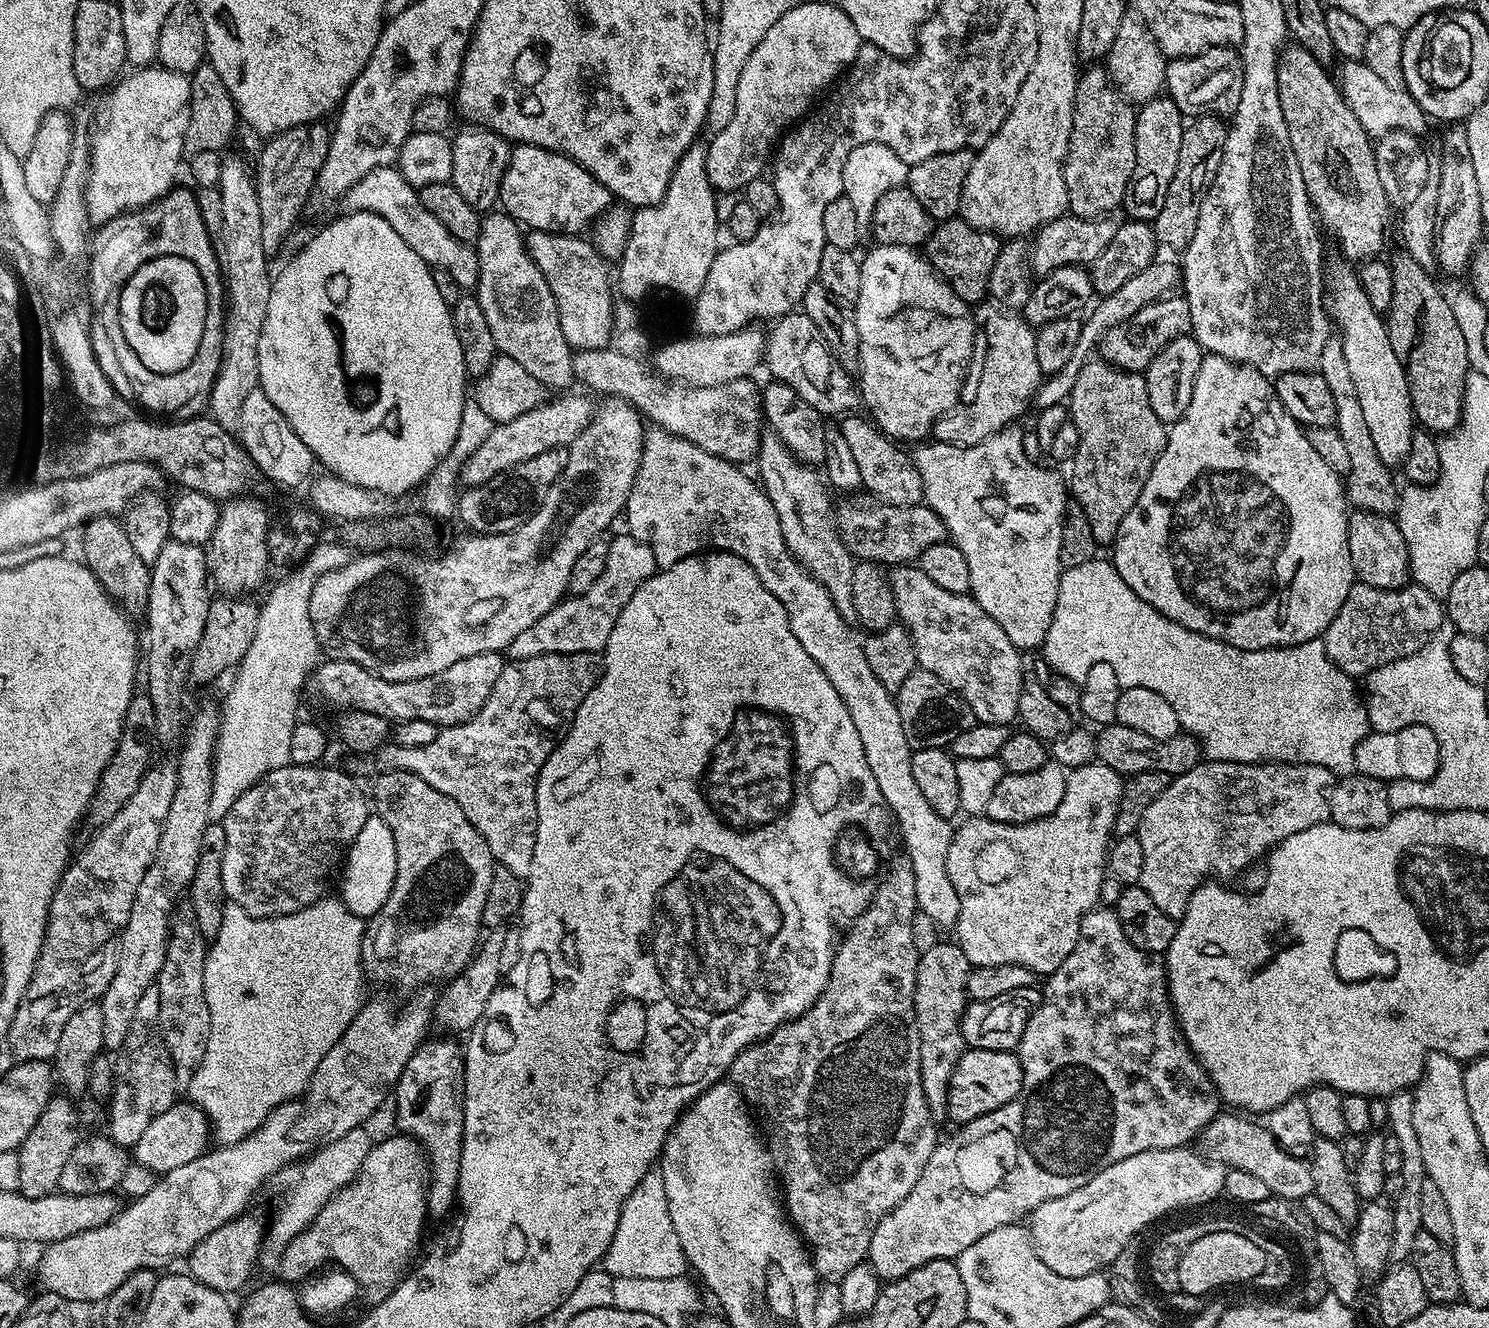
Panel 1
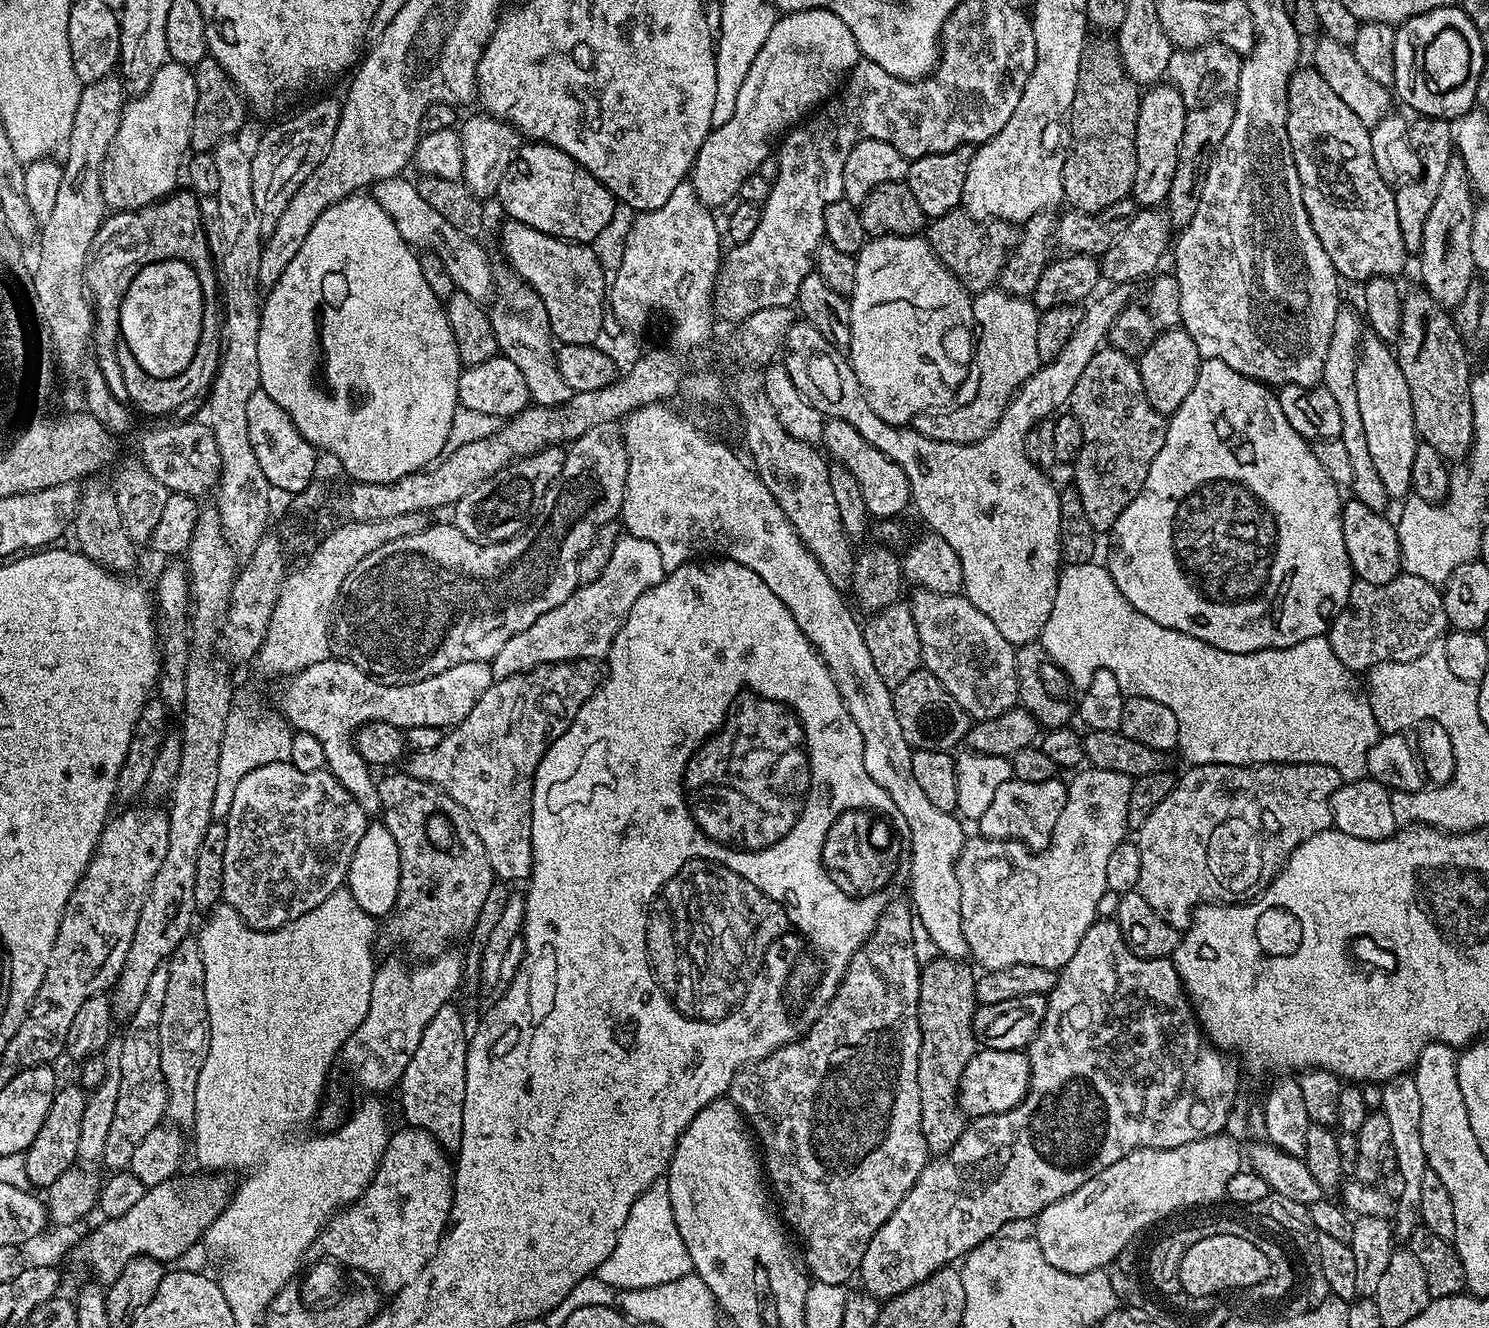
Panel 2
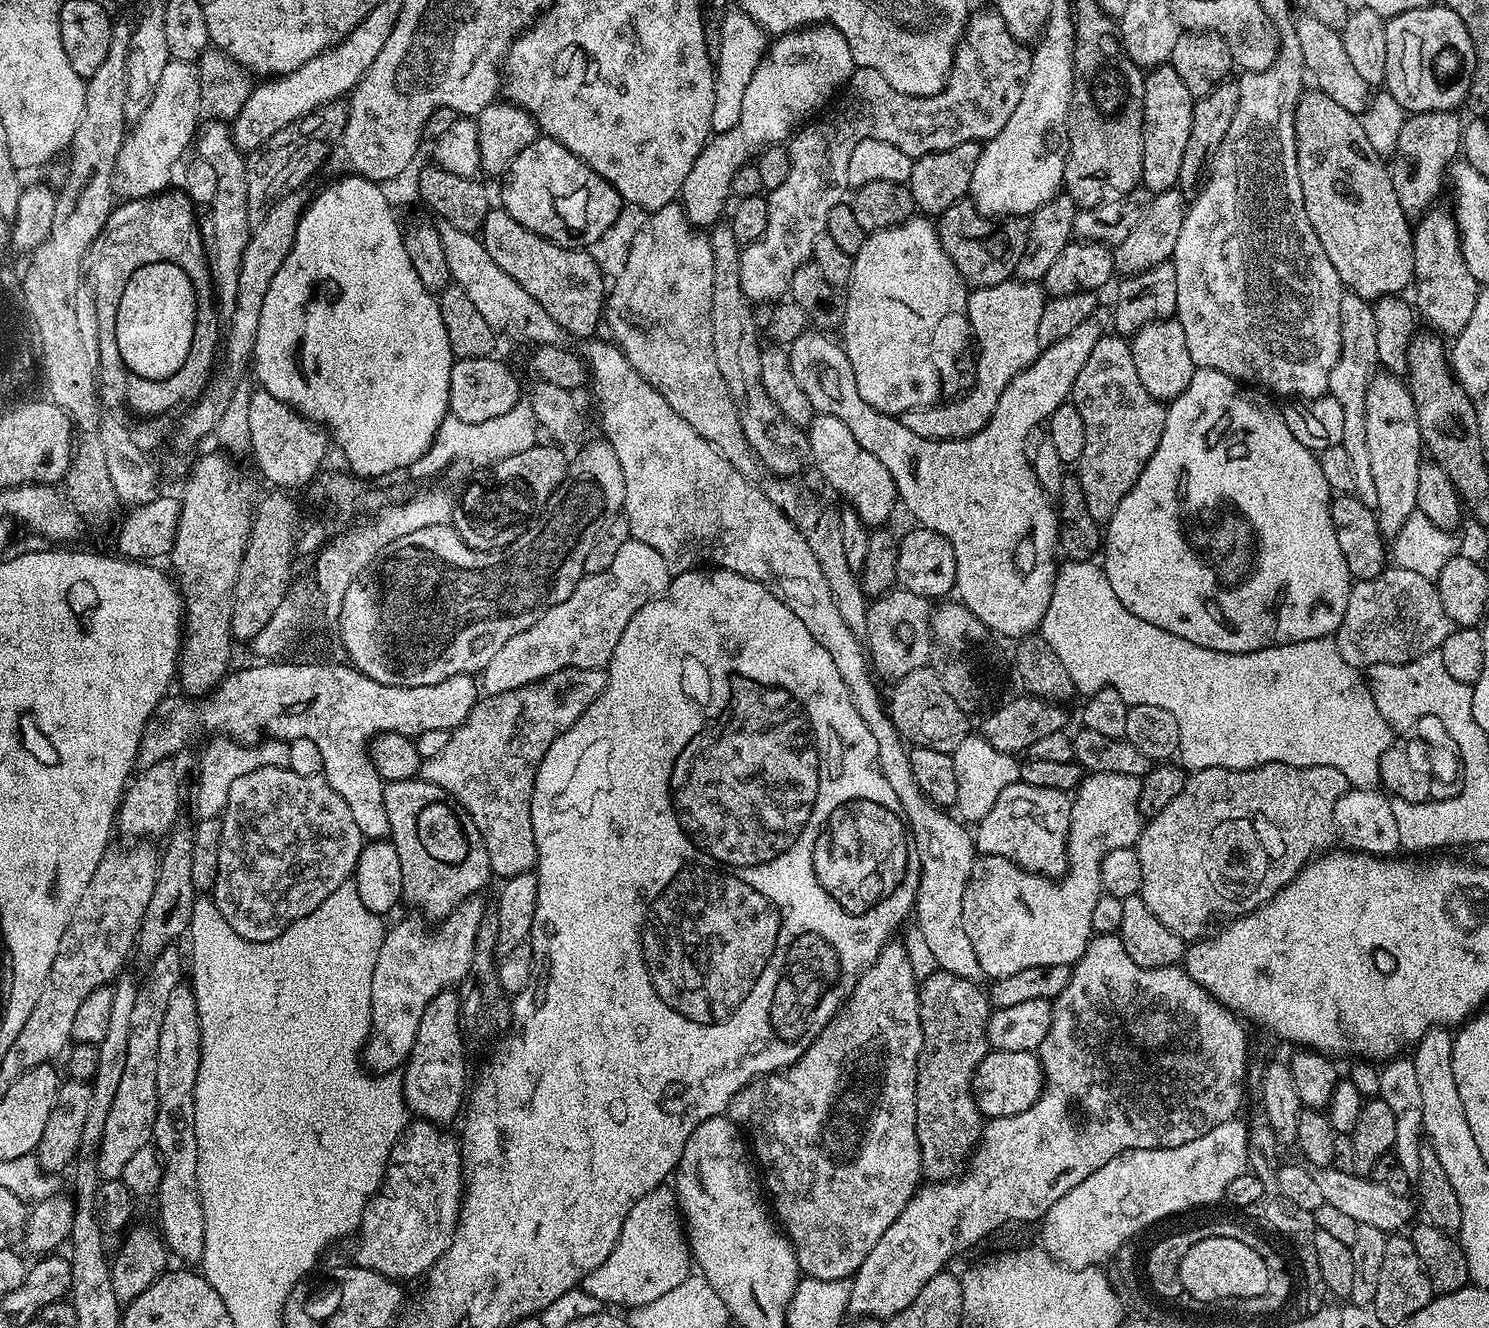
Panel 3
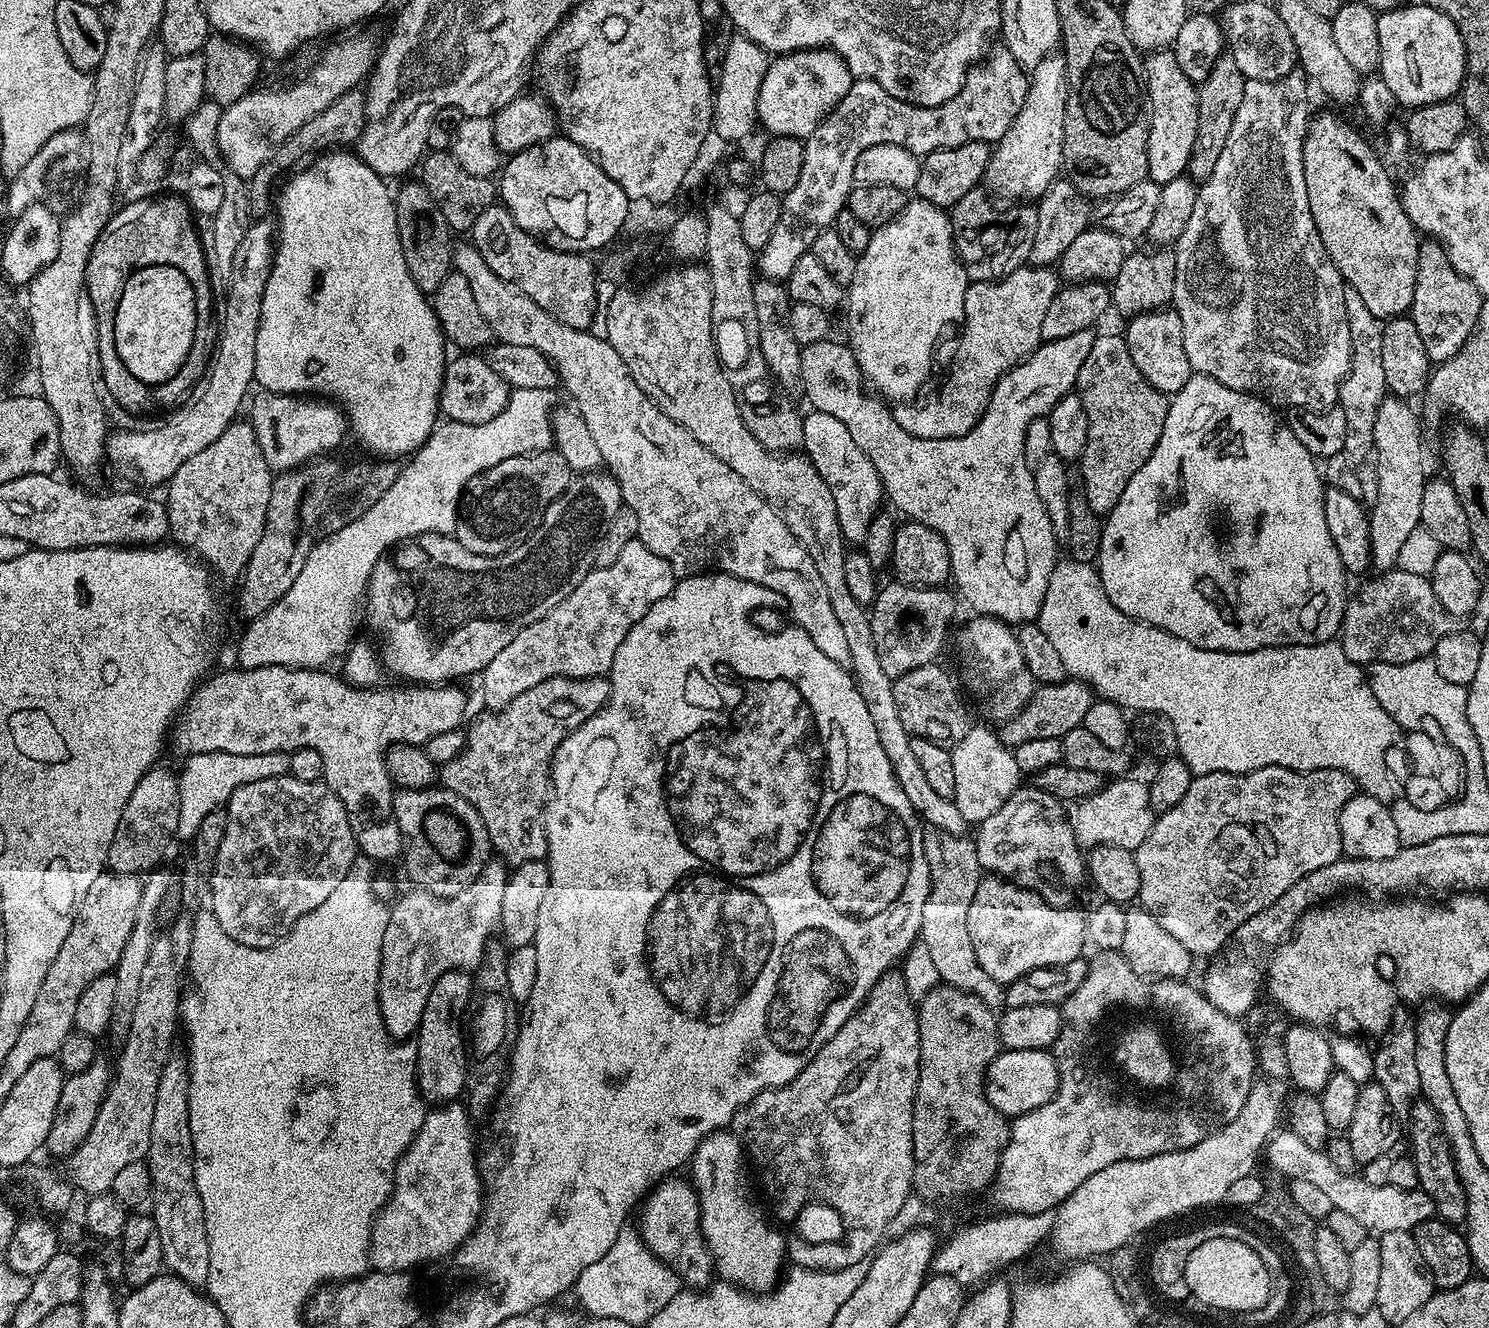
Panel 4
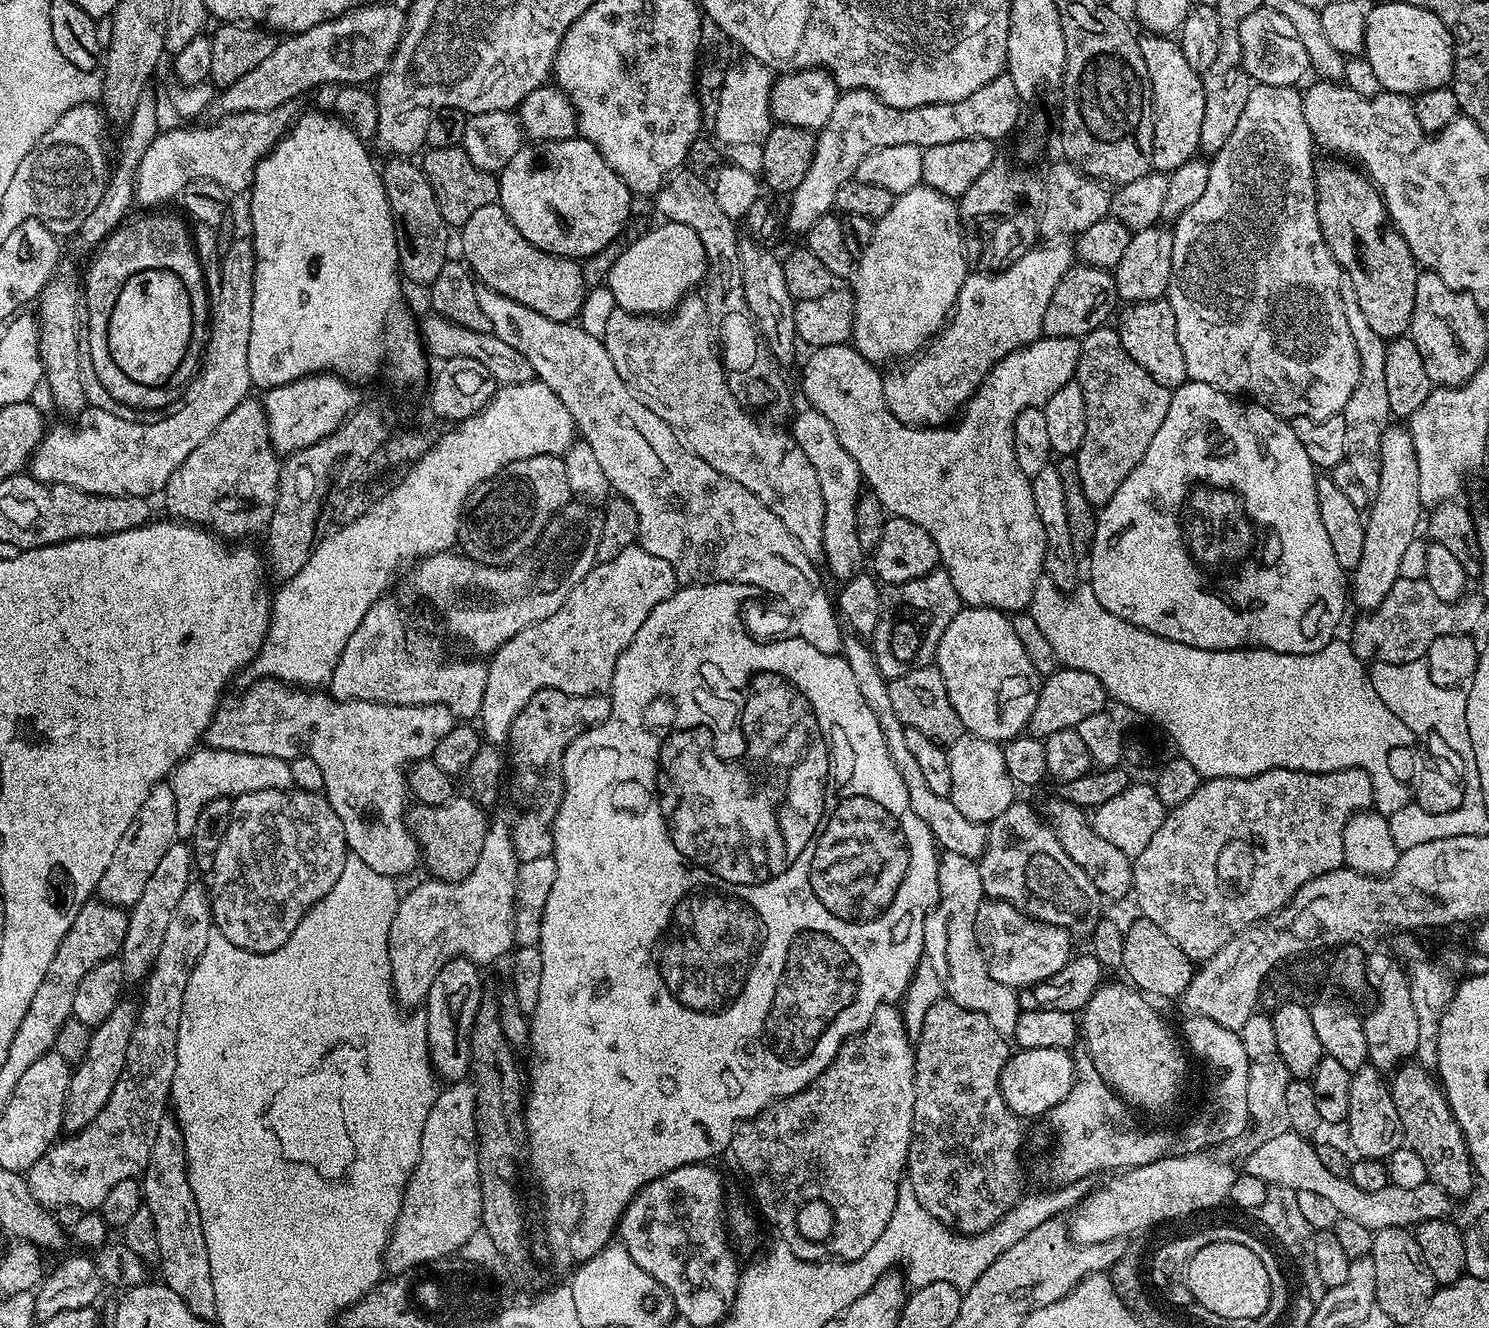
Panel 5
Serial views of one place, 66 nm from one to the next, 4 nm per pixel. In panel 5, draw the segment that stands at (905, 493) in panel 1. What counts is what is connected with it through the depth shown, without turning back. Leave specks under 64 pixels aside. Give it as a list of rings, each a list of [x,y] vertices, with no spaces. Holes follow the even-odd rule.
[[[810,406],[805,407],[805,412],[797,411],[794,419],[791,421],[790,434],[796,440],[796,444],[802,450],[802,454],[806,454],[806,458],[810,458],[810,466],[814,466],[814,474],[818,474],[818,486],[822,486],[822,502],[824,503],[824,525],[822,526],[822,542],[824,543],[823,563],[828,563],[828,568],[837,576],[837,581],[843,582],[849,580],[851,576],[861,571],[866,556],[863,551],[856,550],[860,548],[858,542],[858,534],[856,533],[856,502],[862,495],[862,477],[858,470],[858,462],[854,462],[854,458],[850,458],[850,454],[846,454],[846,450],[838,442],[838,436],[834,434],[834,428],[830,426],[830,422],[826,422],[826,418],[822,418],[822,414],[818,414],[818,410],[814,410]]]

